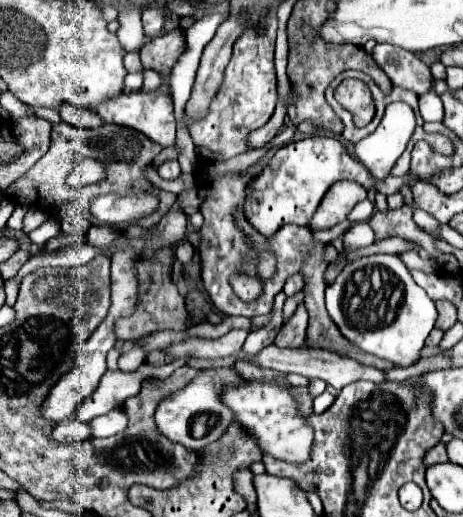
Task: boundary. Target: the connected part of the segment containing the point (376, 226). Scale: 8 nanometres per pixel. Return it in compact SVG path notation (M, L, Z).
M402 206L400 210L390 210L390 212L376 212L368 220L368 224L370 224L370 228L376 234L376 242L382 240L382 238L386 238L386 236L400 236L400 238L406 238L406 240L422 244L432 256L440 254L440 252L436 252L432 248L434 238L426 236L416 226L416 222L412 220L412 208L410 206Z

